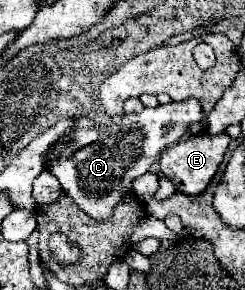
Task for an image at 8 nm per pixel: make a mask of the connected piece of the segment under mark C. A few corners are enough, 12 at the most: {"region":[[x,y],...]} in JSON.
{"region":[[197,98],[123,114],[119,134],[47,164],[95,220],[203,120]]}

